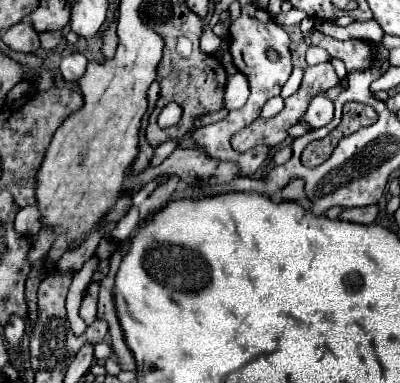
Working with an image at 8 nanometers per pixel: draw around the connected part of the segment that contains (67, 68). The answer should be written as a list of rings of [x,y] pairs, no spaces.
[[[72,53],[62,59],[62,77],[64,81],[78,81],[84,75],[88,59],[82,53]]]

